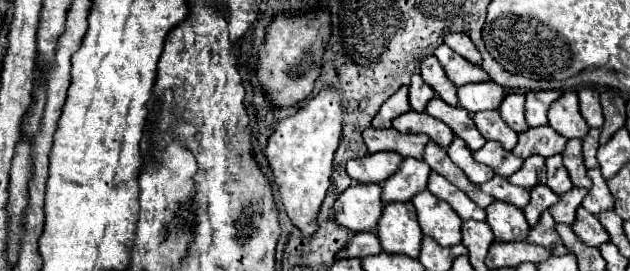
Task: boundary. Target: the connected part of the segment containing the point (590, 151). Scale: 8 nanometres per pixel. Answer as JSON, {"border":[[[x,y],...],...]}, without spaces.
{"border":[[[590,129],[588,135],[584,137],[584,165],[586,165],[588,169],[598,167],[598,161],[596,161],[598,137],[600,137],[600,129]]]}

